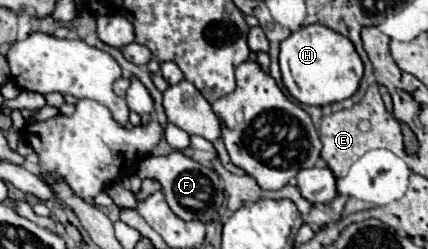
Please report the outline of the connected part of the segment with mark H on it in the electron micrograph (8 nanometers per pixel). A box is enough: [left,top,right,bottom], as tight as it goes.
[279,24,363,106]

